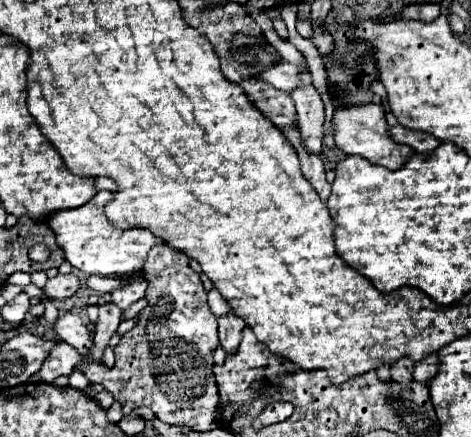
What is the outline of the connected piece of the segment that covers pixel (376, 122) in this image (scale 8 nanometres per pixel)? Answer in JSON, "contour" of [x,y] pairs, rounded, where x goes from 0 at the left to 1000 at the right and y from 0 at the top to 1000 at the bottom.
{"contour":[[[775,238],[758,247],[720,247],[707,265],[707,288],[711,288],[711,330],[720,343],[732,352],[766,357],[779,362],[788,375],[809,375],[813,384],[843,389],[851,384],[877,352],[868,334],[851,334],[826,316],[826,288],[817,275],[817,256],[800,238]]]}

